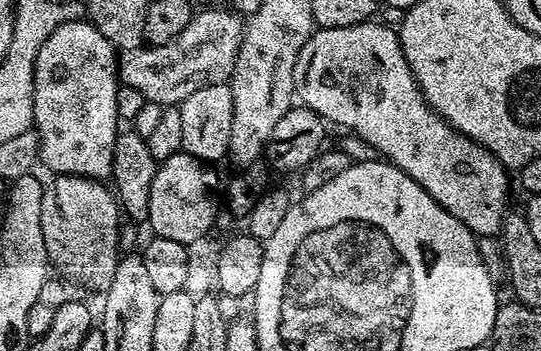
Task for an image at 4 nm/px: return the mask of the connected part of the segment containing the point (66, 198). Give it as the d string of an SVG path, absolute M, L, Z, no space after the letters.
M61 174L53 177L54 181L45 185L45 192L43 194L43 205L40 209L40 222L43 226L44 246L47 247L47 258L50 259L54 256L50 262L53 271L57 273L62 280L70 280L72 283L81 285L86 290L91 288L99 288L99 290L105 290L109 288L112 278L116 274L116 266L120 259L120 251L118 252L118 216L120 220L120 209L118 207L117 199L109 187L105 183L97 180L90 179L89 176L63 176Z

